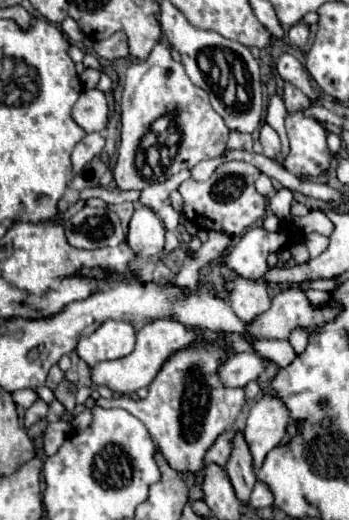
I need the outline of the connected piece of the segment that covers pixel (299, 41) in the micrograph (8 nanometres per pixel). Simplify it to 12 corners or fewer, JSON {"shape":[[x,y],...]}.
{"shape":[[298,23],[288,31],[290,43],[304,47],[310,29]]}

